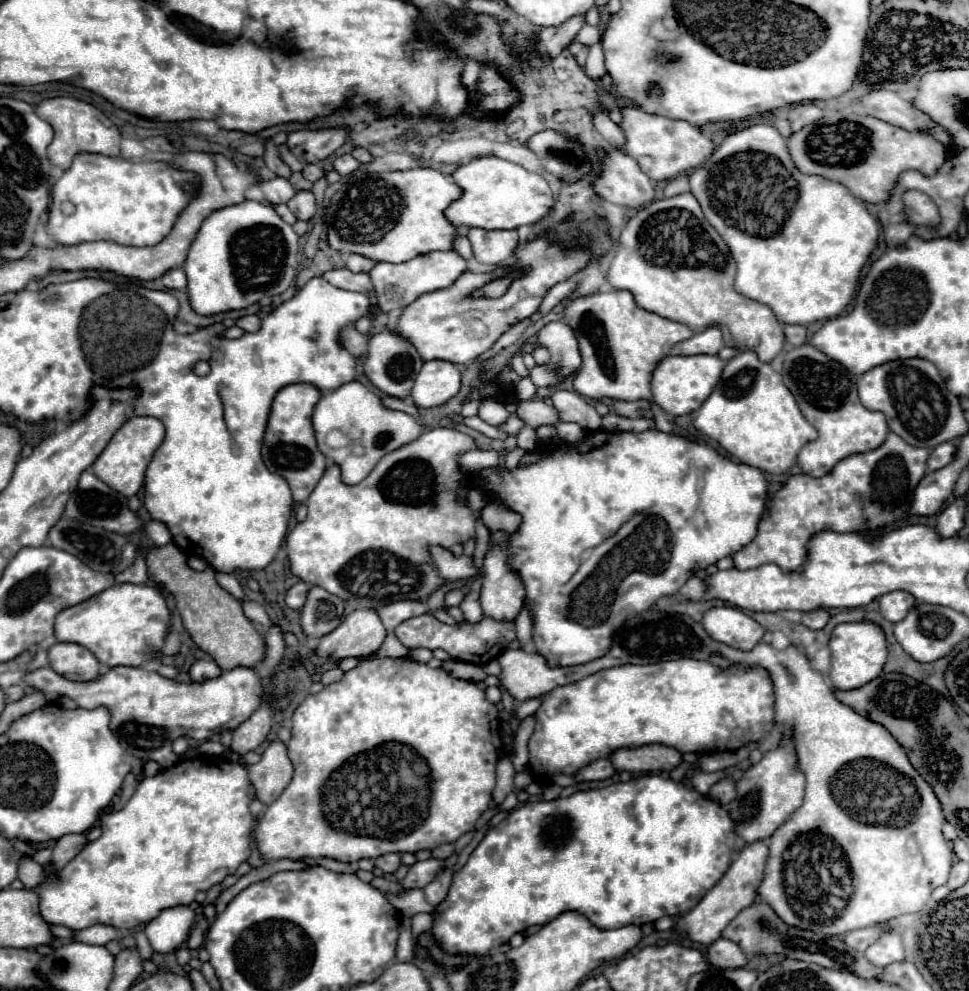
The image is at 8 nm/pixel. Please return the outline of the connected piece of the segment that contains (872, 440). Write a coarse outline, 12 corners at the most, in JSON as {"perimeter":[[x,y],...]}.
{"perimeter":[[811,344],[785,354],[783,384],[819,432],[797,456],[821,478],[875,450],[883,414],[857,378]]}

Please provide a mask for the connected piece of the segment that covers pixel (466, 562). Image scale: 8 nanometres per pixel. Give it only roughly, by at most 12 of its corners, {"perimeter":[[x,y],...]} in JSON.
{"perimeter":[[431,548],[439,576],[447,582],[473,580],[477,568],[471,558]]}

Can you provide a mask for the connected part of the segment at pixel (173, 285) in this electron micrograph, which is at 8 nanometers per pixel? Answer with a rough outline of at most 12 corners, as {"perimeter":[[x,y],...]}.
{"perimeter":[[181,268],[167,270],[161,282],[169,290],[187,286],[187,276]]}

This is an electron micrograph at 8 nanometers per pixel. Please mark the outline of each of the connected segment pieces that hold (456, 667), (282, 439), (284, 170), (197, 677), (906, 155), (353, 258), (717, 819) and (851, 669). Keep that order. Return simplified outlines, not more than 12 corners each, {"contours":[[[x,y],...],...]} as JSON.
{"contours":[[[447,660],[443,668],[455,678],[485,680],[485,672],[477,664]],[[289,384],[273,398],[261,458],[295,504],[327,468],[311,414],[321,392]],[[273,138],[265,140],[263,160],[281,178],[291,168],[281,160]],[[197,660],[189,670],[193,682],[215,678],[221,668],[213,660]],[[849,110],[791,134],[799,172],[881,204],[947,148]],[[347,256],[345,266],[351,272],[369,272],[375,262],[365,256]],[[659,774],[527,802],[431,934],[483,956],[579,912],[681,916],[723,878],[725,806]],[[871,622],[835,626],[829,676],[837,690],[875,680],[887,660]]]}

